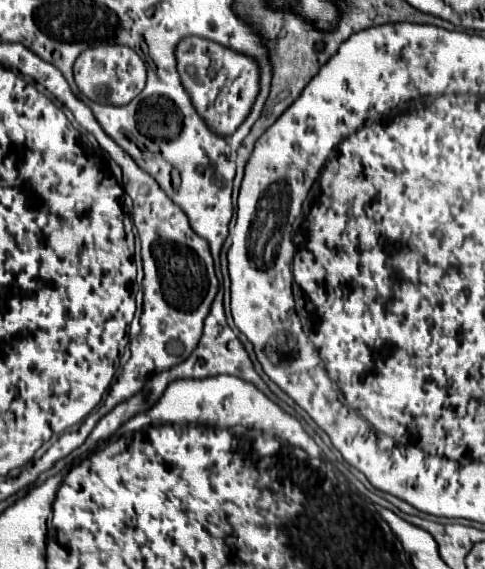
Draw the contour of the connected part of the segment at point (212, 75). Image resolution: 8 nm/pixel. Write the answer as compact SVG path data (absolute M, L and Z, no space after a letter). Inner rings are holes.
M185 37L177 49L177 71L187 89L197 113L207 127L219 135L229 137L247 119L259 91L259 67L251 55L233 51L203 37Z

